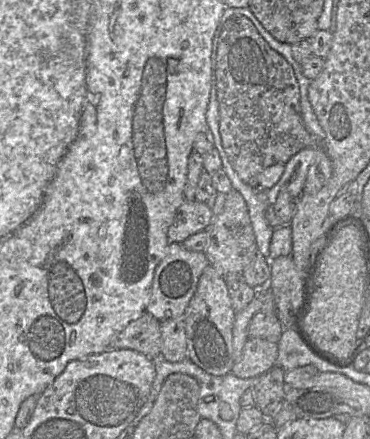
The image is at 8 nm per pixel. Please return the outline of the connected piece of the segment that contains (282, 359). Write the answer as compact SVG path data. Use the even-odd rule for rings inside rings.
M292 327L284 329L277 345L277 365L284 371L305 365L313 365L319 372L337 373L340 369L335 364L317 356Z

